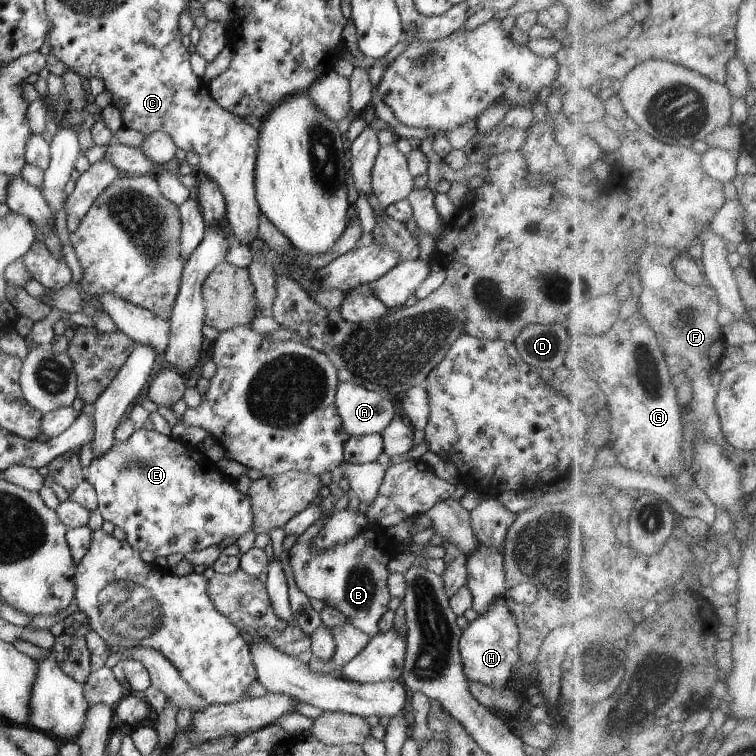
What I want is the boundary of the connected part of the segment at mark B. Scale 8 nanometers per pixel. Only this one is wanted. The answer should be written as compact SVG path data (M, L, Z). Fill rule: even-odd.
M326 516L317 518L286 552L294 580L301 592L310 599L322 600L325 606L339 610L347 615L350 624L373 637L378 634L379 620L389 610L387 603L391 598L387 587L387 578L391 574L387 564L394 557L394 545L387 527L369 524L352 540L317 551L313 547L313 540L324 528L325 522Z

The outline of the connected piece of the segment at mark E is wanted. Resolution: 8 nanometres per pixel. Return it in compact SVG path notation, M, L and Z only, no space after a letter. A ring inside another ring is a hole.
M142 427L141 429L136 429L126 440L117 443L115 442L114 446L112 446L107 453L104 453L99 457L95 457L91 464L84 468L86 474L85 480L88 481L96 491L99 502L97 509L100 511L102 518L104 520L108 520L108 522L113 522L114 526L122 528L122 530L124 530L124 534L126 534L125 539L133 549L140 552L143 550L150 550L150 552L156 556L158 562L163 563L167 556L170 556L170 554L176 554L177 552L187 556L188 553L198 552L212 545L222 546L225 539L229 537L237 539L252 528L254 515L252 514L249 496L247 494L241 494L236 488L234 480L226 478L215 467L212 467L208 472L202 472L202 470L194 472L194 468L192 468L192 460L201 460L201 458L203 458L200 456L202 454L199 454L197 449L197 447L181 442L180 440L176 441L171 437L171 435L166 436L162 433L156 432L154 429L148 430Z

